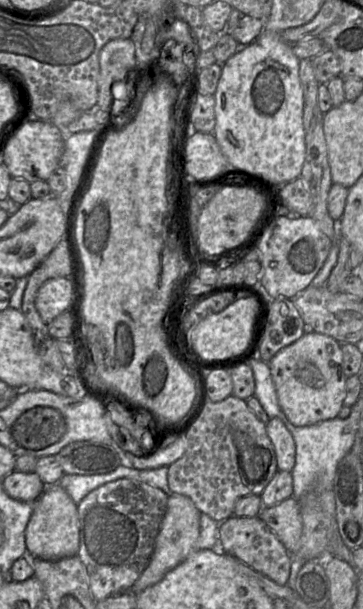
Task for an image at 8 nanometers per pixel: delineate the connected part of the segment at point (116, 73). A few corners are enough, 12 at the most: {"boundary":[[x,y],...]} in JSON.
{"boundary":[[131,38],[99,54],[97,106],[111,112],[112,84],[136,68]]}

